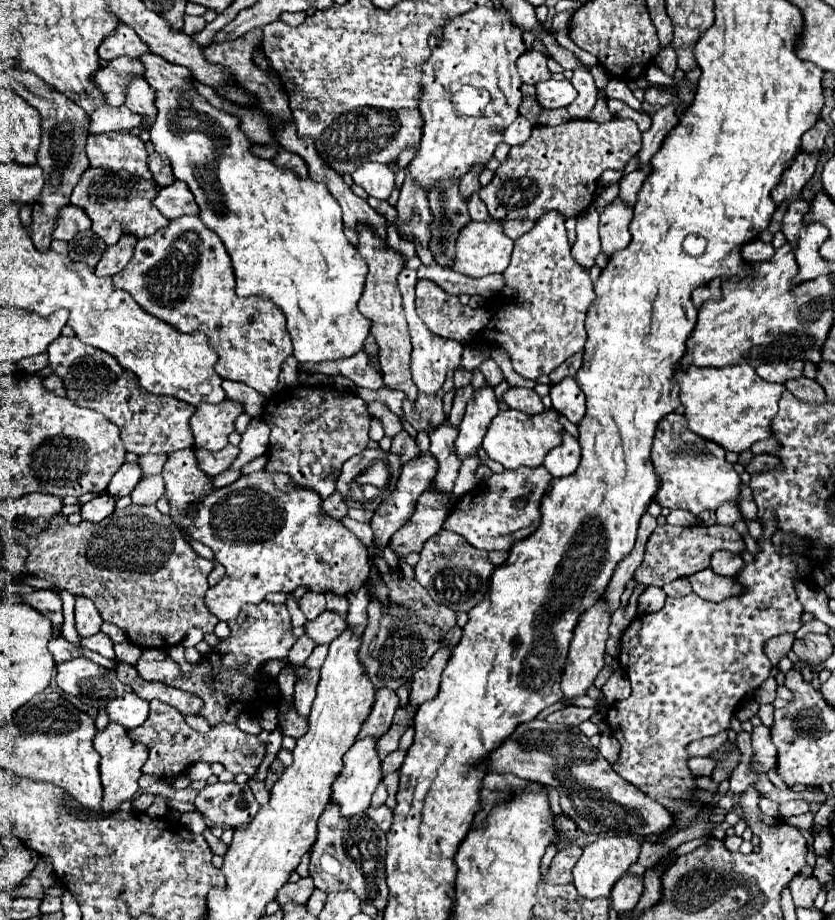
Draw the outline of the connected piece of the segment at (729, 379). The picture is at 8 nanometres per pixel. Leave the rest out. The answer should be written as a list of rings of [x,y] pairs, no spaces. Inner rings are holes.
[[[750,365],[734,367],[696,367],[686,371],[676,369],[676,383],[680,387],[680,401],[684,405],[684,417],[688,429],[720,443],[726,451],[746,451],[756,441],[770,437],[772,419],[778,413],[778,401],[786,393],[784,385],[768,383]]]

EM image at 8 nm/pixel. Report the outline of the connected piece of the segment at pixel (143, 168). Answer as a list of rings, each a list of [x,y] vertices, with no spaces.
[[[102,133],[102,135],[88,135],[86,153],[92,167],[104,167],[108,171],[128,171],[136,177],[142,177],[146,181],[154,181],[150,169],[148,169],[148,153],[144,147],[144,141],[132,133]]]

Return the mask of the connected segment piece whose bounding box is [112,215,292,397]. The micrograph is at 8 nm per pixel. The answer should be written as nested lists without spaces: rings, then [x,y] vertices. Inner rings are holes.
[[[178,217],[170,221],[168,227],[156,231],[156,235],[138,239],[134,257],[120,273],[112,275],[112,283],[118,289],[126,289],[146,313],[162,319],[174,329],[182,333],[206,333],[218,353],[218,375],[222,379],[242,381],[266,397],[272,397],[276,393],[280,365],[288,355],[292,355],[292,343],[284,327],[284,315],[280,315],[280,309],[268,301],[236,297],[230,255],[224,249],[222,239],[216,237],[216,233],[210,231],[198,217]]]

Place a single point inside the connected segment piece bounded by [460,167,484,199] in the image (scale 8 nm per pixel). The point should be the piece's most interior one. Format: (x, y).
(468, 185)

